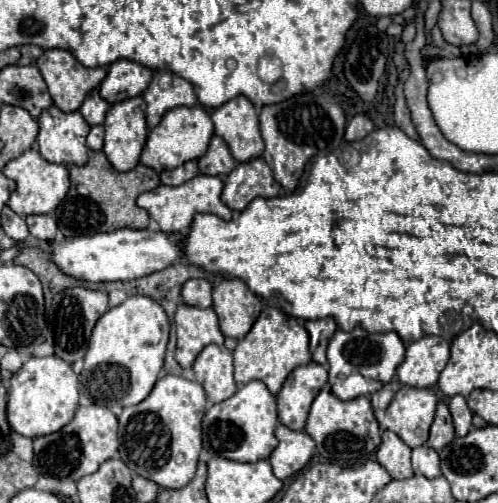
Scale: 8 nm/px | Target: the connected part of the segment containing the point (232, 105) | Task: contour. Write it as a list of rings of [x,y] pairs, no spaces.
[[[235,97],[217,107],[211,119],[215,123],[215,135],[225,139],[239,163],[253,161],[263,153],[265,143],[259,133],[257,109],[245,97]]]

